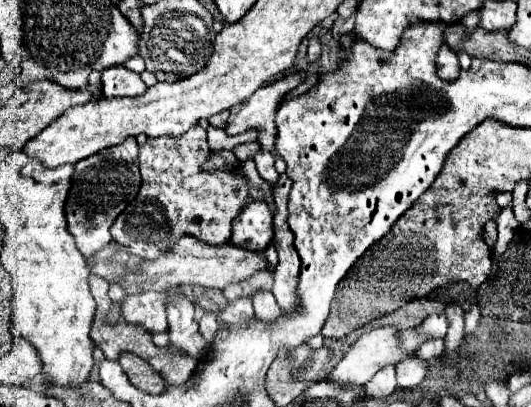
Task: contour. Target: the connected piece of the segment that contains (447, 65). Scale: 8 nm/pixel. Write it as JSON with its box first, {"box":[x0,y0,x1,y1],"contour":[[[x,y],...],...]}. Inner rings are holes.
{"box":[438,45,460,81],"contour":[[[446,45],[440,47],[438,53],[438,77],[442,81],[454,81],[460,75],[460,65],[458,65],[458,55],[454,55],[452,49],[446,49]]]}

